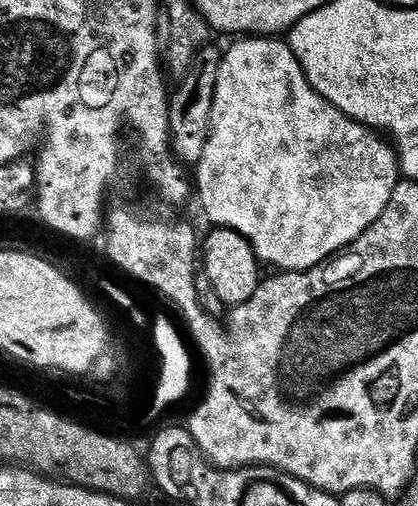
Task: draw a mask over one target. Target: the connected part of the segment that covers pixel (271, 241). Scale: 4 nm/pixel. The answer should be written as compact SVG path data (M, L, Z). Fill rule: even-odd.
M244 37L233 42L236 44L229 51L223 52L214 89L212 128L208 134L206 149L202 151L202 157L199 163L195 164L194 171L196 187L200 190L200 207L204 210L205 217L212 222L213 228L241 235L256 250L256 258L261 264L268 266L269 263L270 266L276 267L272 269L280 273L303 273L327 263L345 249L352 247L378 222L386 205L392 200L393 193L396 192L396 184L401 174L395 150L377 132L354 122L337 107L327 103L310 85L291 46L287 42L280 42L284 41L276 37Z

